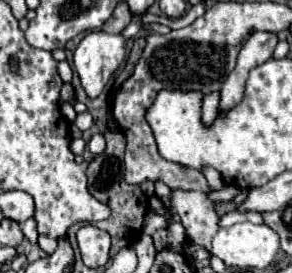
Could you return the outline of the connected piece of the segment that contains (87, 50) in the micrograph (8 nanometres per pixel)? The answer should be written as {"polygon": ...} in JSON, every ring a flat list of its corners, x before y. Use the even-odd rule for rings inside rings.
{"polygon":[[103,30,89,32,73,52,75,70,89,98,97,98,125,58,125,38]]}

